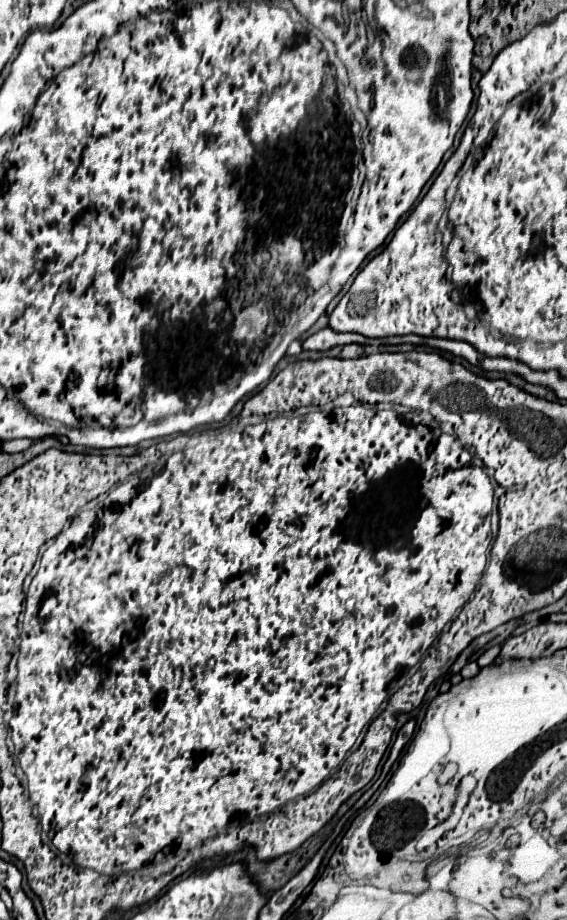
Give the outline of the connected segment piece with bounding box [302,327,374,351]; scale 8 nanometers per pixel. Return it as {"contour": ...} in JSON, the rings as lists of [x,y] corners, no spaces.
{"contour":[[[322,329],[314,335],[310,335],[308,339],[302,341],[302,349],[304,351],[328,351],[332,347],[342,347],[342,345],[348,345],[348,343],[358,343],[358,345],[364,345],[364,343],[370,343],[374,345],[374,339],[366,339],[362,335],[356,335],[356,333],[332,333],[332,329]]]}

